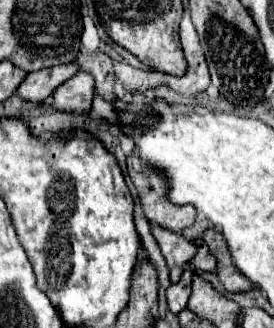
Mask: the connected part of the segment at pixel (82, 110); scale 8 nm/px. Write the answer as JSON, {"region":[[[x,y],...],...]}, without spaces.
{"region":[[[78,72],[74,78],[66,80],[52,94],[52,108],[70,114],[88,114],[92,108],[94,78],[86,72]]]}

